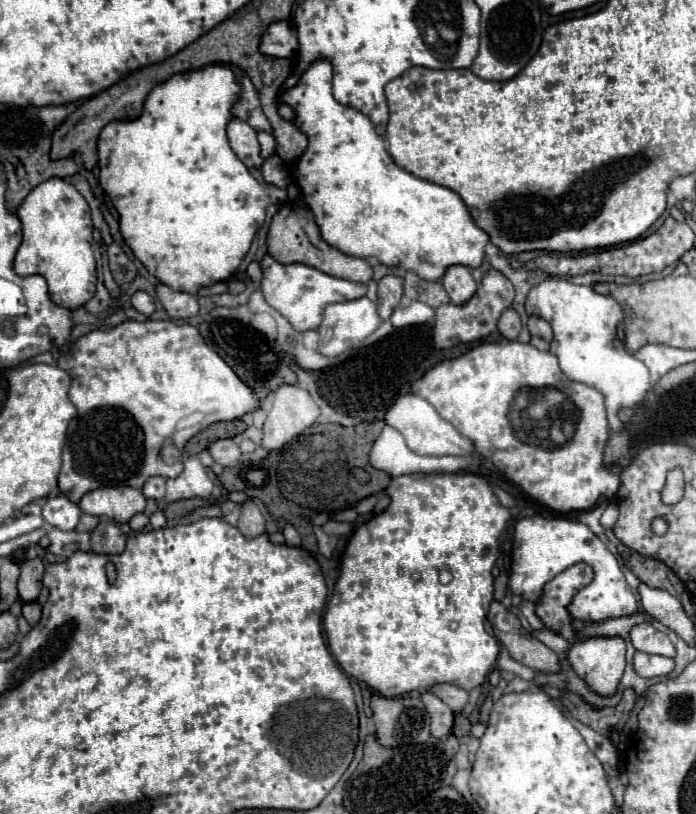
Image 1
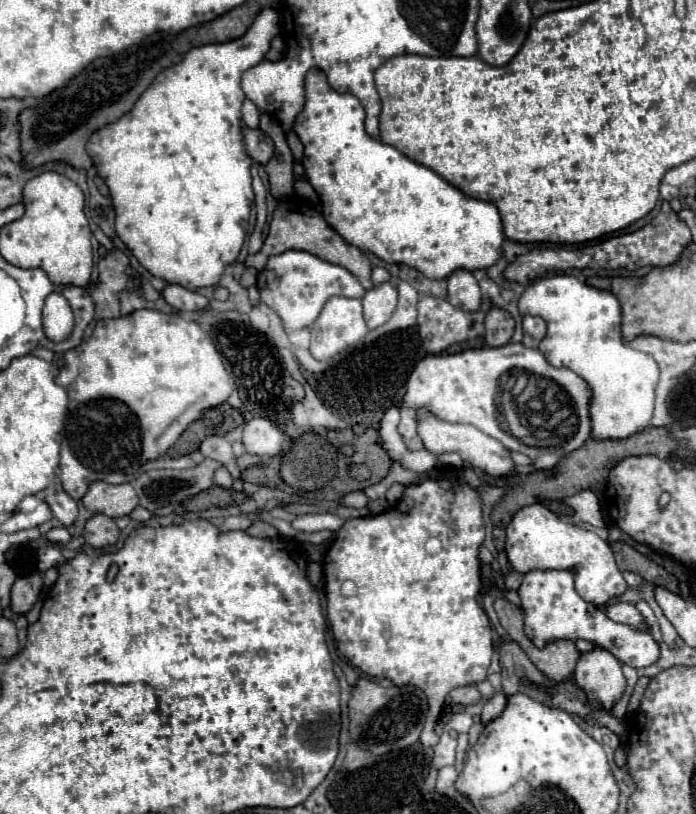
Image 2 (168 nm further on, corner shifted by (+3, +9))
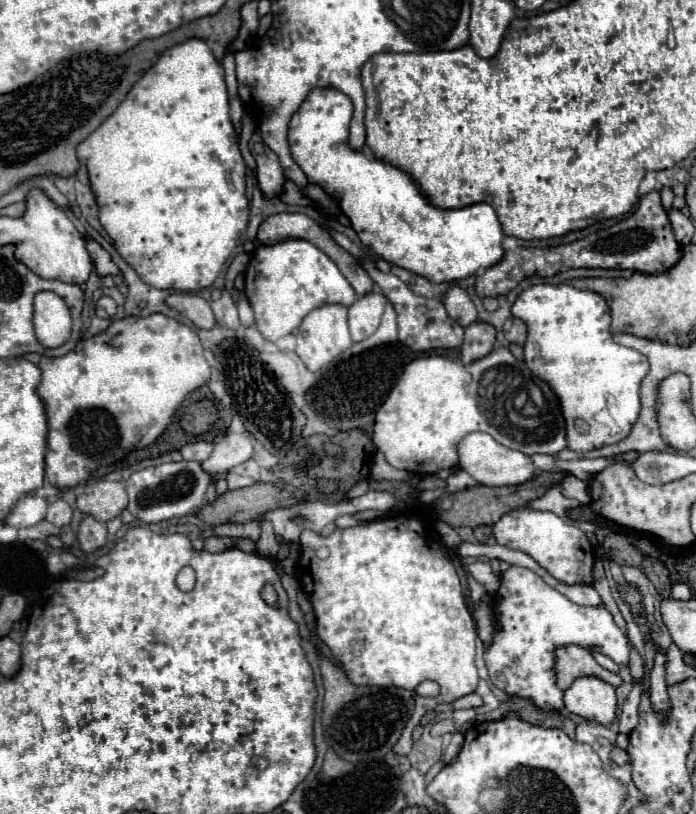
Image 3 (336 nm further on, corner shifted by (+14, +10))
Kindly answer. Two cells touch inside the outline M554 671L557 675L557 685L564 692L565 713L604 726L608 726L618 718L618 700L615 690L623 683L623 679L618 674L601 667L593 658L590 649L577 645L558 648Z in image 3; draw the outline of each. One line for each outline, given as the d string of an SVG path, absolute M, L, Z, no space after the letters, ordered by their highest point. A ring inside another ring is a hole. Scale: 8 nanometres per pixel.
M567 645L556 650L554 671L557 675L557 685L563 692L571 687L575 679L585 676L597 677L615 688L623 683L618 674L601 667L595 661L590 649L577 645Z
M585 676L564 691L564 711L582 720L608 726L618 718L616 688L602 679Z

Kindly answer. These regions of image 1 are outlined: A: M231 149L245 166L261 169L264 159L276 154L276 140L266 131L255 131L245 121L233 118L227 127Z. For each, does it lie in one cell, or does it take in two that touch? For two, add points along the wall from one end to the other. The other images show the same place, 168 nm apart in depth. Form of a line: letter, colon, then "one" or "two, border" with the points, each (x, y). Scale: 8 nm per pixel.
A: two, border (256, 131), (256, 139), (261, 149), (261, 155), (264, 158)

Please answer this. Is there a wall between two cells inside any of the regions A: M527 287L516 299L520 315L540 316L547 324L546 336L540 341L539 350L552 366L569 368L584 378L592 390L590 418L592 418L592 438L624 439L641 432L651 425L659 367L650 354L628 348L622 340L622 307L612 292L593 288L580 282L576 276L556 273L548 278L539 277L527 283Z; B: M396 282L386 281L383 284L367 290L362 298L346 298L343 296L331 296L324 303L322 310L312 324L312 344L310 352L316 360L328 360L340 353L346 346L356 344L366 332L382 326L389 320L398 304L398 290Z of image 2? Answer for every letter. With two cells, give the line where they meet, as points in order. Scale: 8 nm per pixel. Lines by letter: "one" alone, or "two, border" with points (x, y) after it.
A: one
B: two, border (361, 298), (363, 320), (368, 327)

